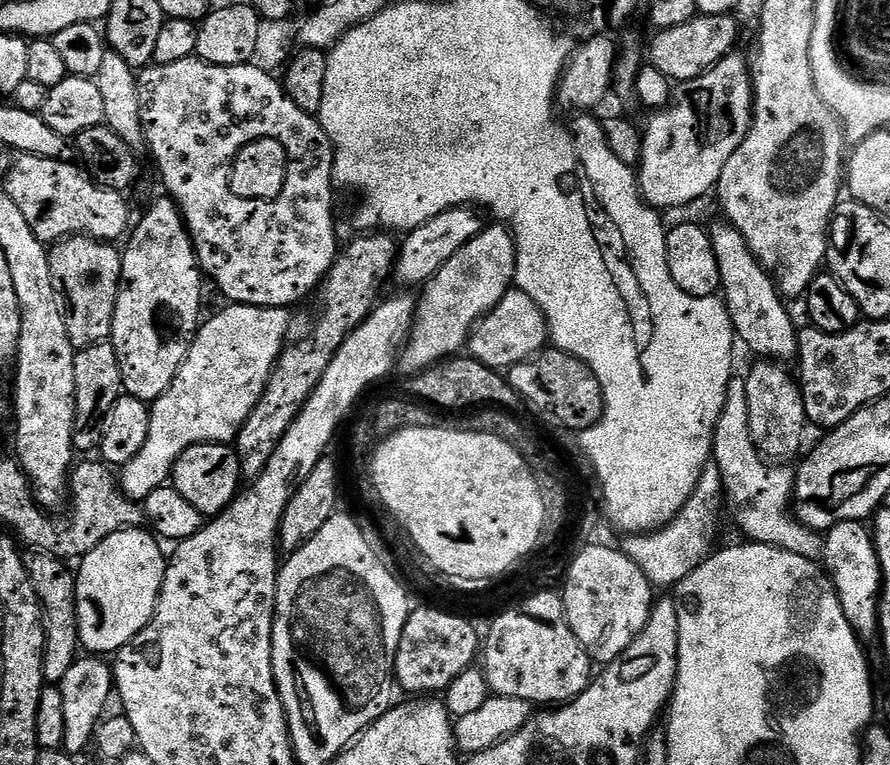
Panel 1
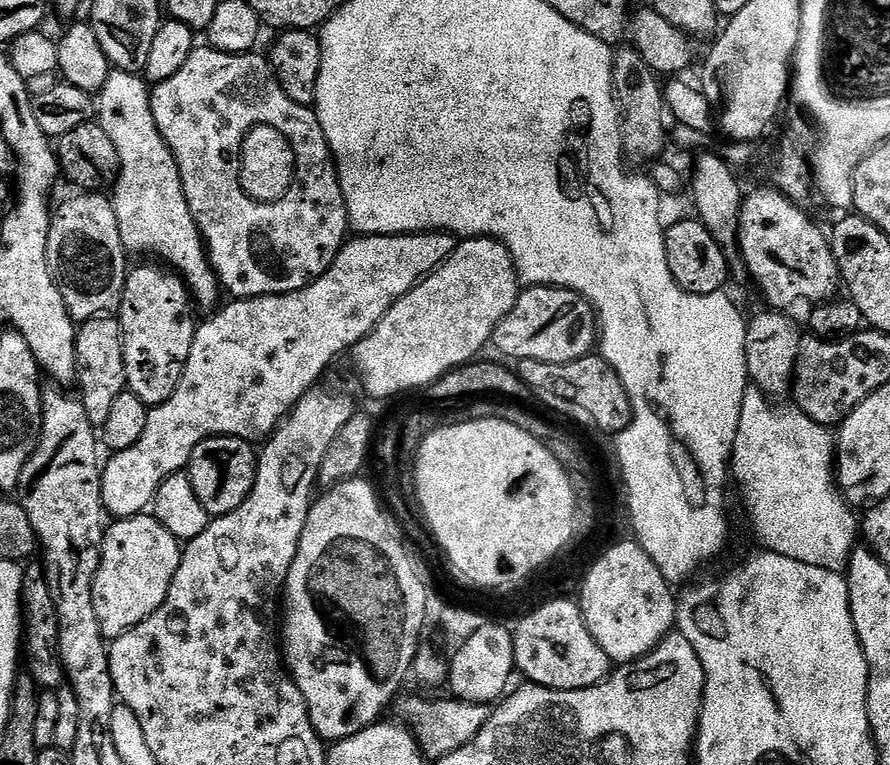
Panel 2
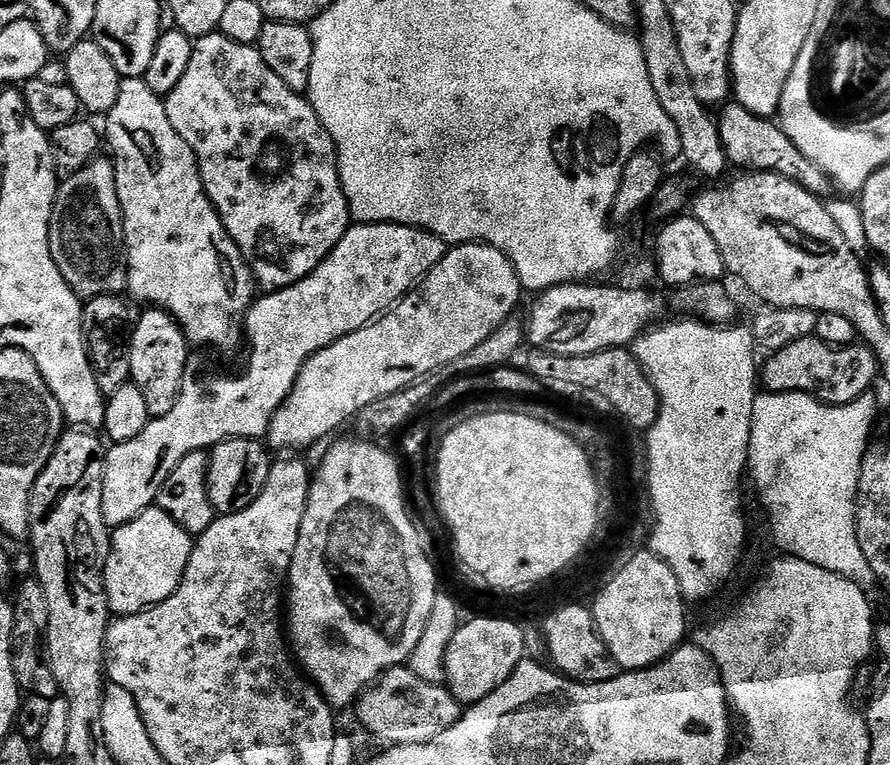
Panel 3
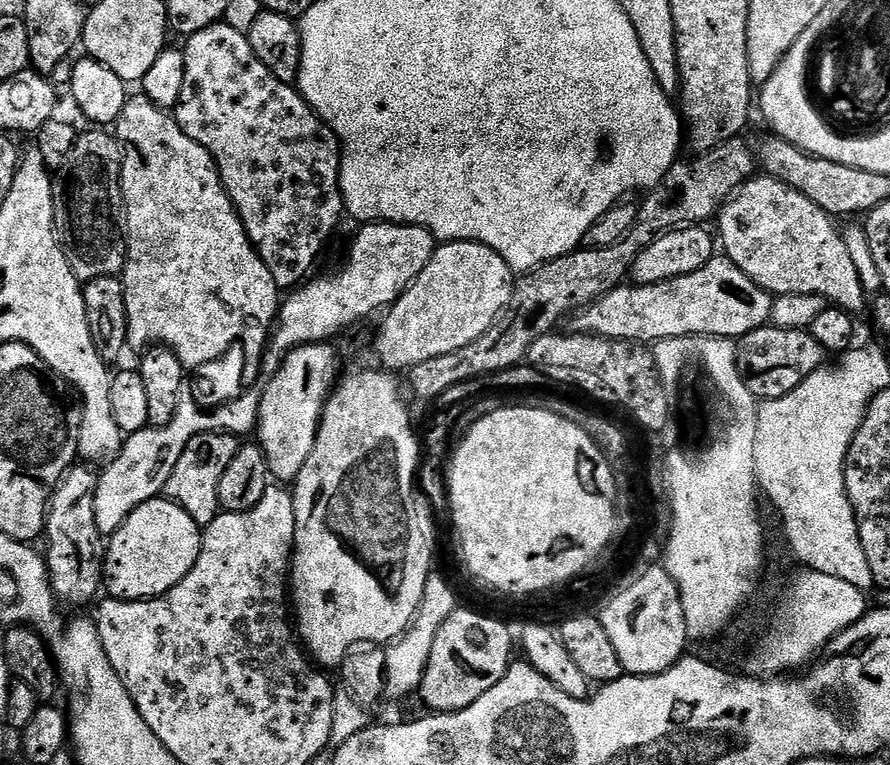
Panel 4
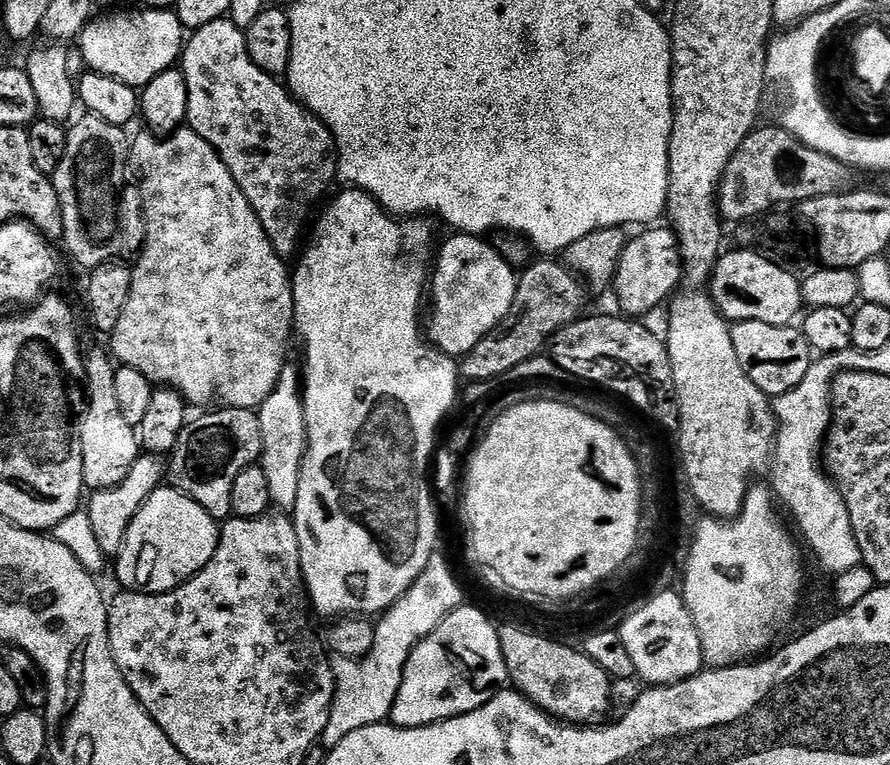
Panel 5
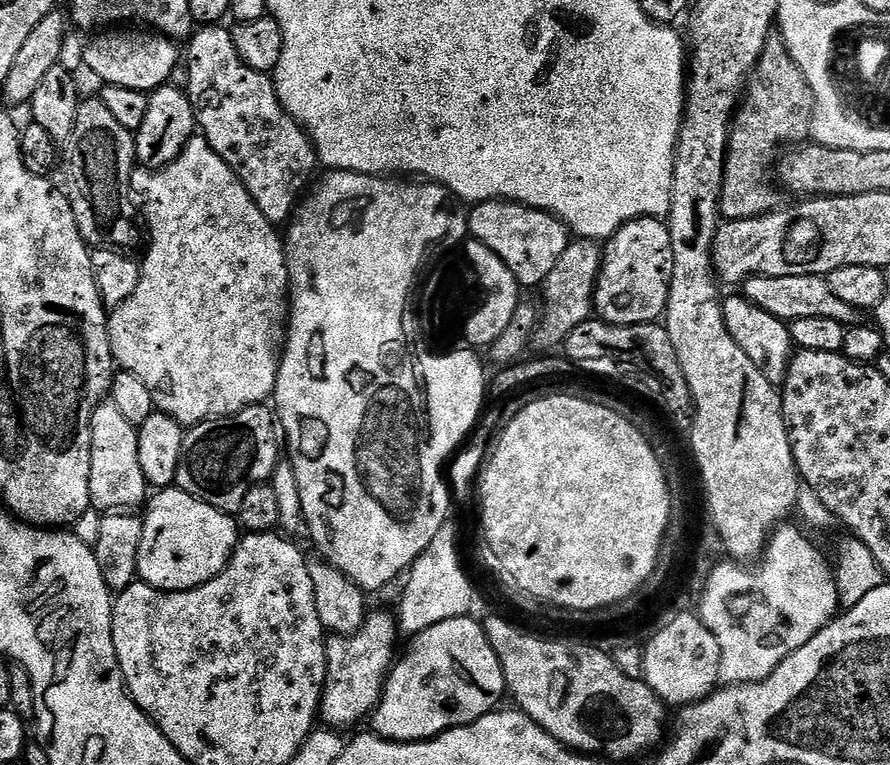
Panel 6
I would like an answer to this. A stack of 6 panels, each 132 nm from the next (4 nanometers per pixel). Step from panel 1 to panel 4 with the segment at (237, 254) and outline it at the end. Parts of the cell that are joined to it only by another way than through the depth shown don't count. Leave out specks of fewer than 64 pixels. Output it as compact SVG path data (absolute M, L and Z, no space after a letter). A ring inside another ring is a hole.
M223 22L206 26L206 30L198 30L198 34L187 37L182 51L186 58L186 78L182 82L182 98L174 109L176 121L180 123L180 128L189 136L194 138L209 152L212 160L216 163L216 169L220 171L220 177L224 183L224 188L228 192L228 197L236 207L236 213L242 218L246 234L250 242L255 246L256 253L266 262L270 274L274 274L274 282L282 290L292 290L303 285L305 281L313 275L312 267L316 264L316 259L324 252L324 247L328 244L328 239L336 232L336 227L340 224L340 215L345 215L344 195L340 189L340 139L332 132L332 127L320 119L318 113L309 106L303 96L293 85L278 82L262 62L258 62L258 54L250 46L247 35L234 26Z

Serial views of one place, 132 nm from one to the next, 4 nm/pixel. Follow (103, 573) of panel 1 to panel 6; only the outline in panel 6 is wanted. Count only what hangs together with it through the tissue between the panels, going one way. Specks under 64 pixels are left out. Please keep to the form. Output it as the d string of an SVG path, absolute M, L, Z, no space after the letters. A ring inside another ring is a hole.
M178 487L165 488L163 490L157 491L155 495L147 501L146 509L148 508L148 513L143 513L142 519L144 522L144 529L142 530L142 542L138 546L138 570L136 571L137 577L143 583L149 584L151 588L157 588L159 592L185 592L191 588L197 588L202 586L206 582L210 582L218 574L222 574L222 570L230 562L232 557L232 551L236 548L236 542L238 539L238 524L235 519L229 513L218 510L214 506L210 506L206 502L202 502L198 498L194 498L190 494L186 494Z

